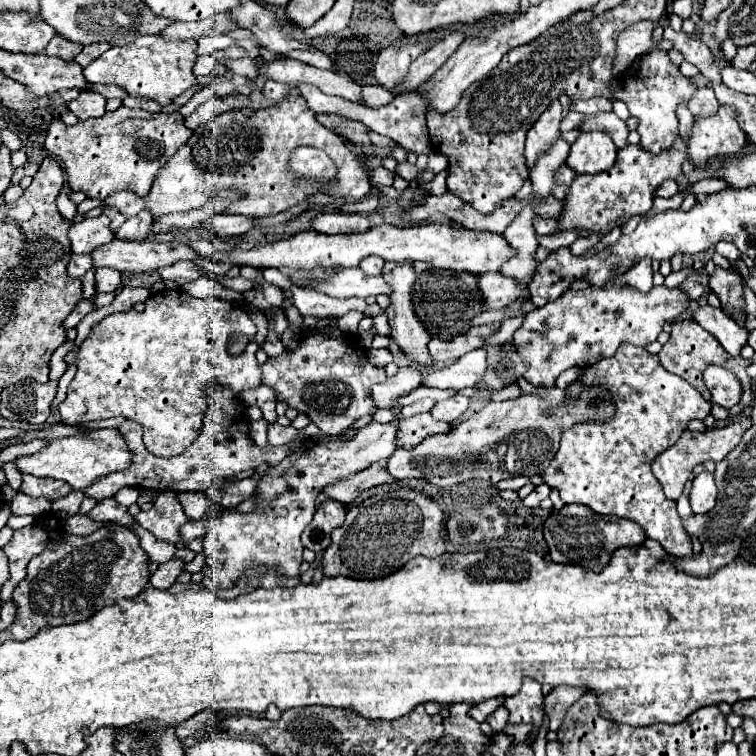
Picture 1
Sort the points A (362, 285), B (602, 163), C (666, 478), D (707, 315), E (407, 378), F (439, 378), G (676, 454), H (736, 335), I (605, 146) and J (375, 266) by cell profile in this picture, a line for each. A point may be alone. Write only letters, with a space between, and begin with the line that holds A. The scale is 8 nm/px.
A
B I
C G
D H
E
F
J

